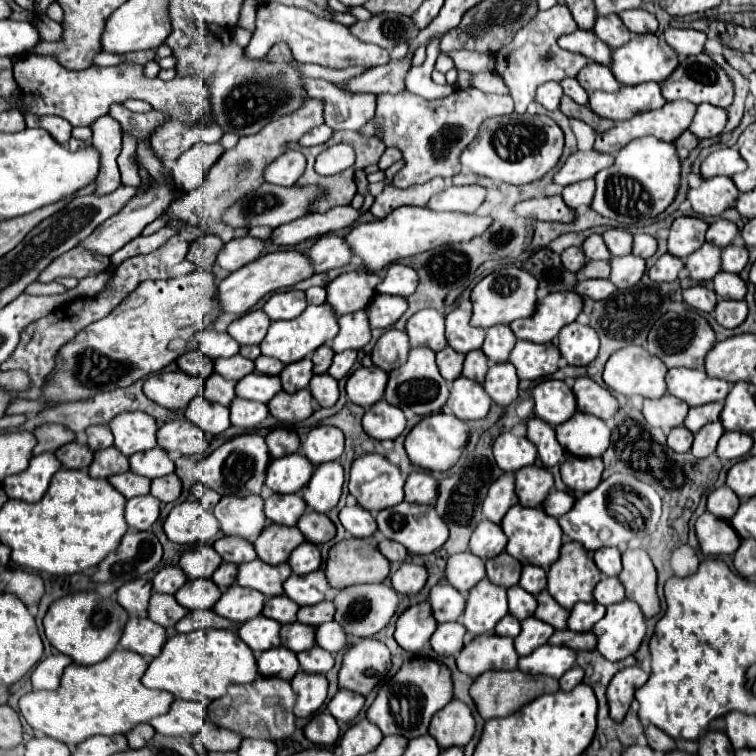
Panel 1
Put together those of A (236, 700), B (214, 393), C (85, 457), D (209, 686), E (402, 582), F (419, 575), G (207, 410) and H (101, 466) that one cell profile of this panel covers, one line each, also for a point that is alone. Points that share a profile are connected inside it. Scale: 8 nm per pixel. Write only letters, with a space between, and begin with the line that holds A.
A
B
C
D
E F
G
H

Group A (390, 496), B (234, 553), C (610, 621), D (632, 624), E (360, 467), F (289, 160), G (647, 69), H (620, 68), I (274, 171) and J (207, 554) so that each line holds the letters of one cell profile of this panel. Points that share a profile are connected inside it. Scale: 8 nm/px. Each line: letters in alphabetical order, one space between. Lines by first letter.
A E
B
C D
F I
G H
J

